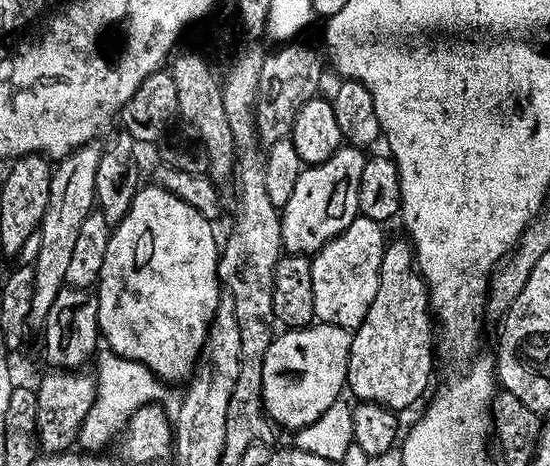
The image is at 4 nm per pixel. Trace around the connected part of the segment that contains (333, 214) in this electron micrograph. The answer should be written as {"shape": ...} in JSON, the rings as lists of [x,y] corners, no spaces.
{"shape":[[[337,148],[322,164],[303,167],[292,198],[280,209],[282,217],[282,246],[295,256],[313,257],[330,240],[335,240],[358,217],[360,198],[360,173],[368,156],[361,148]]]}

